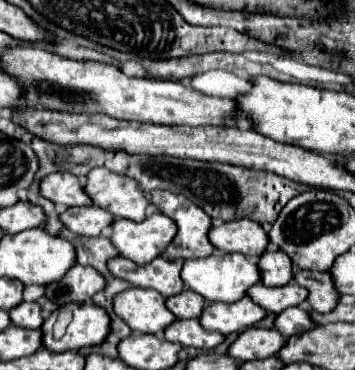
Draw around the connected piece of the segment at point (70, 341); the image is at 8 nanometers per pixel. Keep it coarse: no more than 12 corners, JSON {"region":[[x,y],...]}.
{"region":[[94,303],[72,305],[62,339],[52,337],[54,311],[42,329],[52,353],[98,345],[110,333],[106,311]]}

